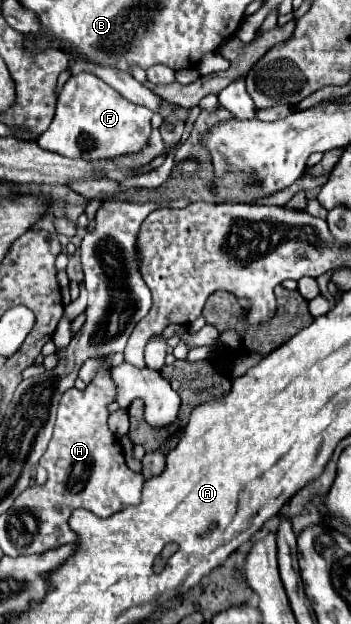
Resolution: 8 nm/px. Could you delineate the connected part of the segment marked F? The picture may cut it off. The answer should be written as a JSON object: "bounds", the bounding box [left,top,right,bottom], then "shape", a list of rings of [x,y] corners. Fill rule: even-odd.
{"bounds":[38,73,150,161],"shape":[[[90,73],[70,77],[60,91],[56,117],[48,131],[38,137],[42,149],[62,153],[62,157],[82,157],[86,161],[112,159],[140,151],[150,137],[150,109],[126,101],[118,91]]]}

